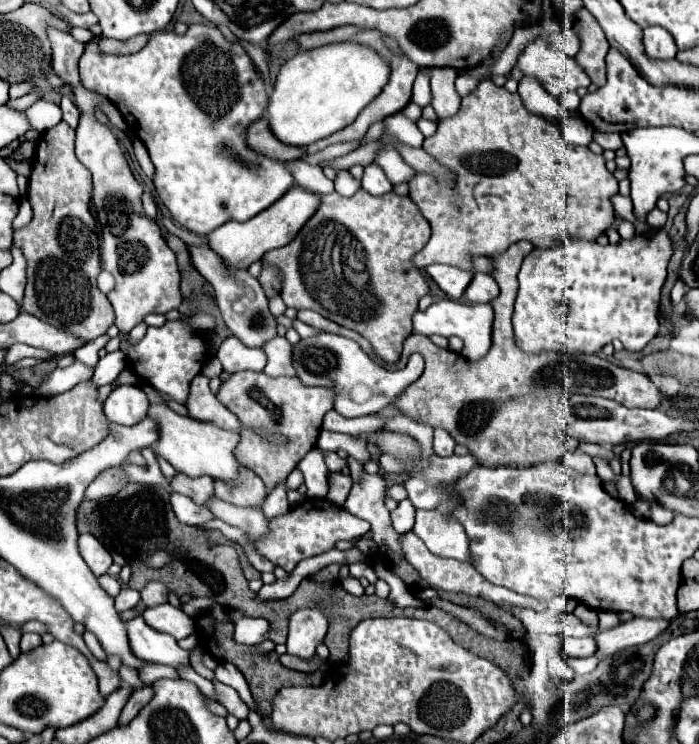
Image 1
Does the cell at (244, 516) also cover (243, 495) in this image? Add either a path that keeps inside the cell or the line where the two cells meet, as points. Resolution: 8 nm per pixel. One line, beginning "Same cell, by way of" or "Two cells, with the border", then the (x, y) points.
Two cells, with the border (214, 494), (216, 496), (219, 496), (219, 499), (227, 500), (229, 503), (234, 503), (238, 506), (262, 506)

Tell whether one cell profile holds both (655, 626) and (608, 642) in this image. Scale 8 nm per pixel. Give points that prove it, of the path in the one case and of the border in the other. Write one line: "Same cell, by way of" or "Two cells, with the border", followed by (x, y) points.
Same cell, by way of (633, 638)

